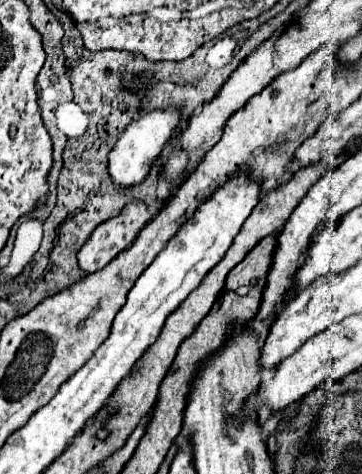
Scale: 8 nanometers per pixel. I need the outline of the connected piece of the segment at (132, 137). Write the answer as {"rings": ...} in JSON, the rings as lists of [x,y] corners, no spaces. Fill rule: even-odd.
{"rings":[[[166,107],[166,109],[150,111],[150,113],[142,115],[138,121],[132,121],[130,125],[126,125],[124,133],[118,137],[116,145],[108,153],[108,173],[114,181],[114,189],[124,191],[124,189],[130,189],[130,187],[144,183],[152,165],[160,159],[162,149],[172,139],[172,135],[176,133],[178,123],[180,123],[180,109],[178,107]]]}

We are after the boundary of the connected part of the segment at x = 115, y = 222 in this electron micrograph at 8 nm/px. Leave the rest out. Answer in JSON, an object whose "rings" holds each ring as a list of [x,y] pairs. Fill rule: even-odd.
{"rings":[[[142,201],[130,203],[118,217],[98,225],[88,243],[78,253],[78,265],[86,273],[94,273],[110,263],[120,251],[130,247],[144,225],[152,219],[150,207]]]}

